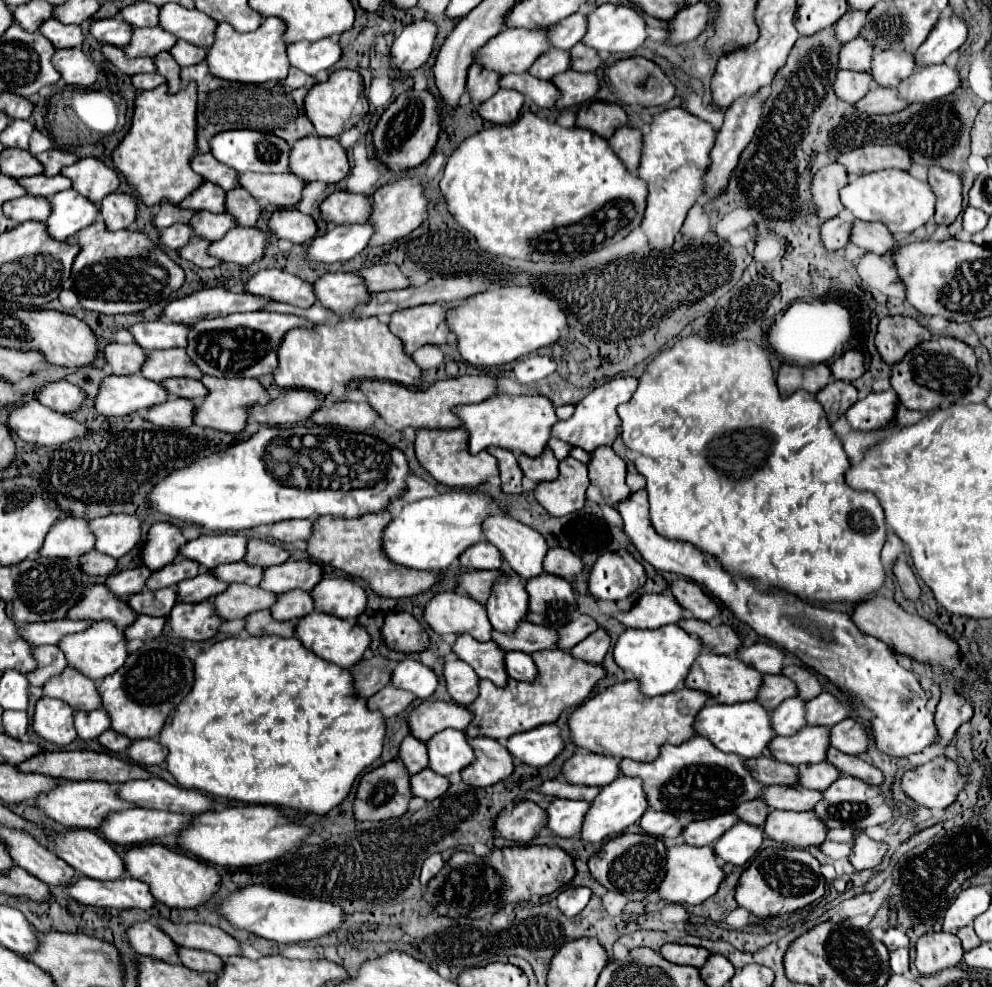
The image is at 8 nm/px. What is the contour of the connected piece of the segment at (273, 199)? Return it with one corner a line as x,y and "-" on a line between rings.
242,172
238,174
238,186
250,192
260,204
272,204
282,208
292,208
300,202
304,182
286,172
286,174
256,174

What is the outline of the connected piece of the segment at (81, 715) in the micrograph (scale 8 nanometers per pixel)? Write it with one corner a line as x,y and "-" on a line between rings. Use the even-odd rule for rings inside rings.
102,708
92,712
76,712
74,714
74,728
78,732
78,738
82,740
94,740
104,730
110,728
110,718

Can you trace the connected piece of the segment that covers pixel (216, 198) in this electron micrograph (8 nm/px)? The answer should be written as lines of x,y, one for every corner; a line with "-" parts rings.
204,182
198,186
198,190
194,190
190,196
186,196
178,206
180,208
188,208
188,210
208,210
214,214
224,212
224,198
226,192
222,188
218,188
216,184

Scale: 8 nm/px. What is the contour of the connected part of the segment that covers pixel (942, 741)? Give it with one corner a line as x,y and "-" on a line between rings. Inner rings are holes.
942,694
936,714
934,714
934,724
938,728
938,742
940,746
946,746
956,730
972,718
972,706
964,696
958,694

